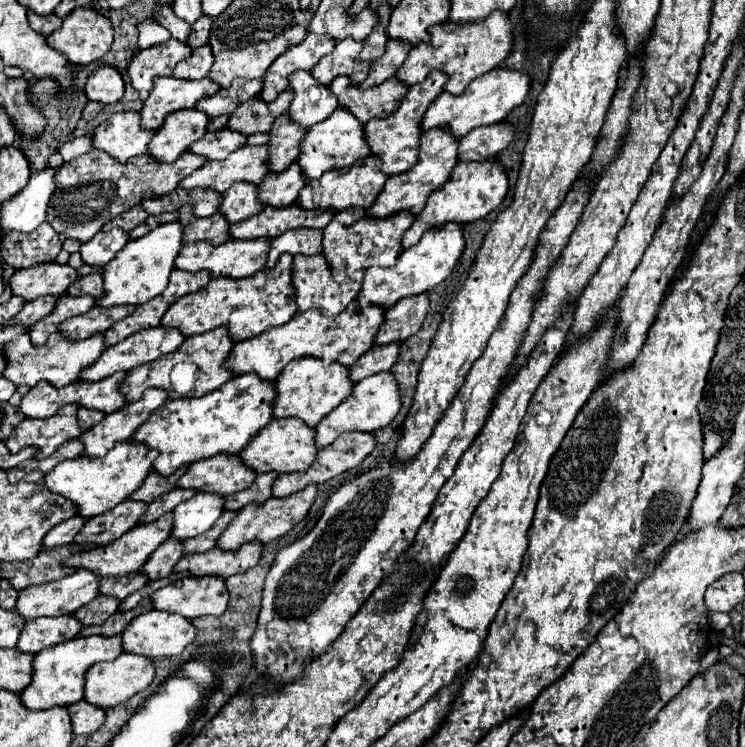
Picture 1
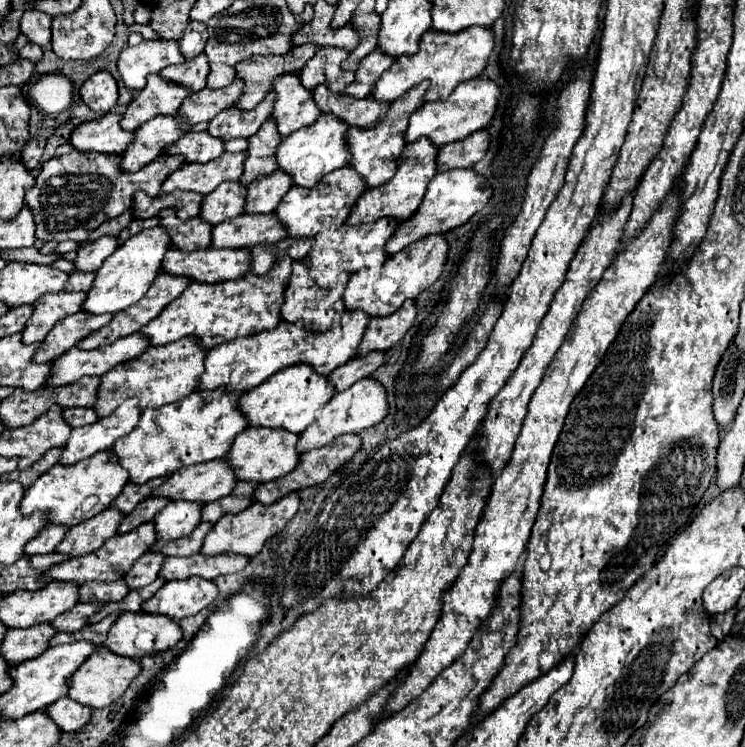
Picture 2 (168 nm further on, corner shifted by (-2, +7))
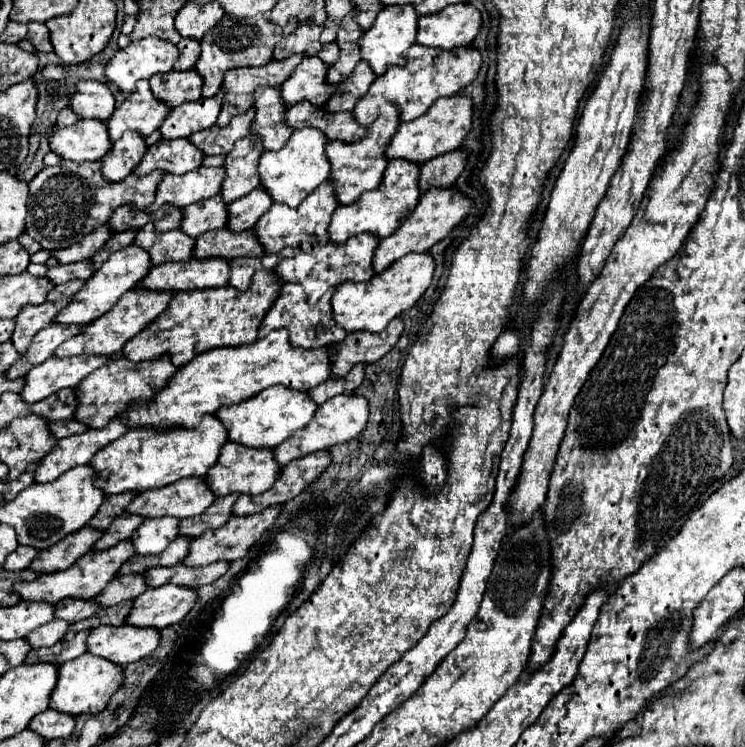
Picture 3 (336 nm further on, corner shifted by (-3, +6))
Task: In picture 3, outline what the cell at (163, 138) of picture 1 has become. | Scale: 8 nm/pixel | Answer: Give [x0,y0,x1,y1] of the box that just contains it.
[101,132,147,182]

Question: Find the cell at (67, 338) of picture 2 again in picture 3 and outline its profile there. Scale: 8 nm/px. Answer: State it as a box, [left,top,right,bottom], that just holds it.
[7,322,83,380]

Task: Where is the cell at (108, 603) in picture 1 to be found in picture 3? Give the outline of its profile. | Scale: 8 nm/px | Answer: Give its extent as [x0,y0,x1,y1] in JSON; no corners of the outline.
[25,620,69,650]

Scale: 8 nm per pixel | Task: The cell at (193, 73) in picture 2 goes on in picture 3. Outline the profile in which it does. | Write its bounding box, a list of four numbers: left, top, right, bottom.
[149,70,201,108]

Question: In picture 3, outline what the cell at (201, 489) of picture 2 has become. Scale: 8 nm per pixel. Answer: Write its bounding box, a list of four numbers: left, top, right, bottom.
[125,478,215,520]

